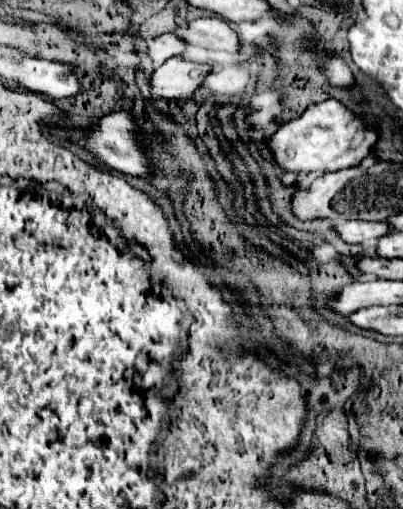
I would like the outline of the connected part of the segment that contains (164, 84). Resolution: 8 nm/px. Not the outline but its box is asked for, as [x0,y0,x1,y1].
[148,57,210,99]

